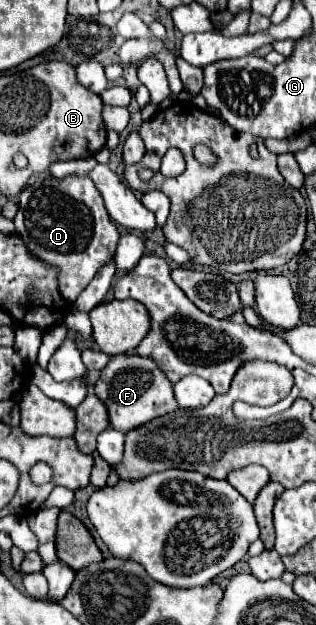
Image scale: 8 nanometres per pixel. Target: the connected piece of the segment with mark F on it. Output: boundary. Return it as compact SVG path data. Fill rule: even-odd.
M115 355L101 371L95 383L95 395L107 405L111 425L123 433L139 423L147 423L155 417L175 411L179 405L173 397L173 385L167 375L151 357L141 355Z

